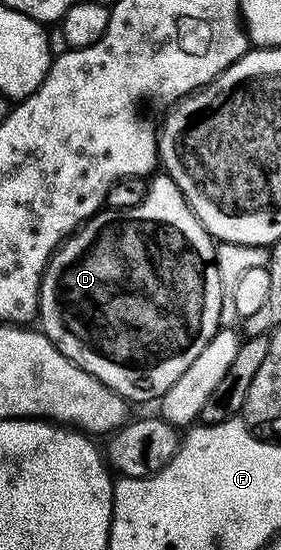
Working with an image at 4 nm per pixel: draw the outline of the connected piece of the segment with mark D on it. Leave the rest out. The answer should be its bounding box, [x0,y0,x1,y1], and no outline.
[38,171,226,403]

